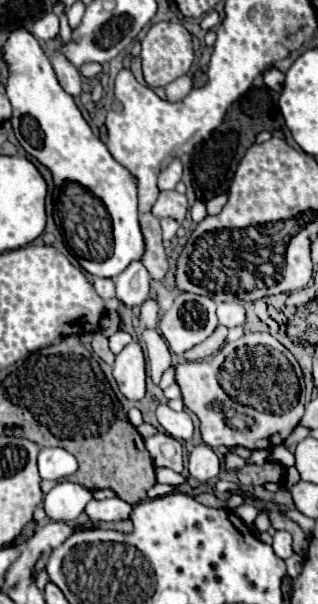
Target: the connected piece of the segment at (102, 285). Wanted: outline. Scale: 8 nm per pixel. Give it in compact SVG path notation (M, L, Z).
M96 278L96 280L94 280L94 288L96 288L96 292L98 292L100 298L104 298L104 300L114 298L114 282L112 282L112 280Z

